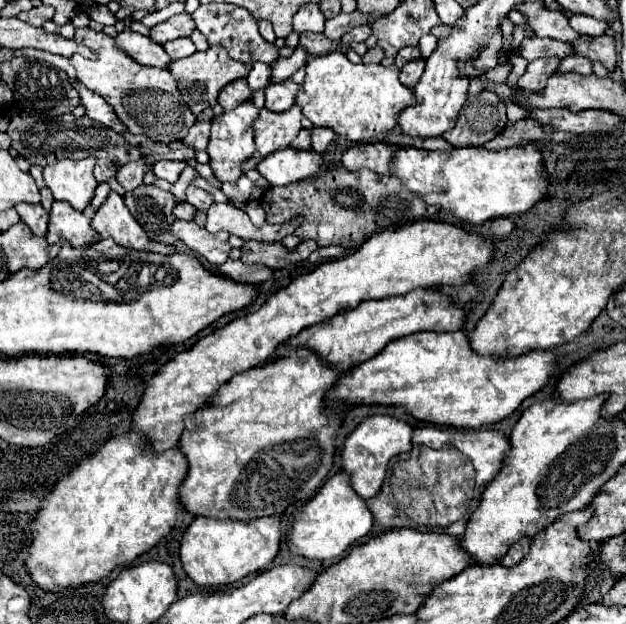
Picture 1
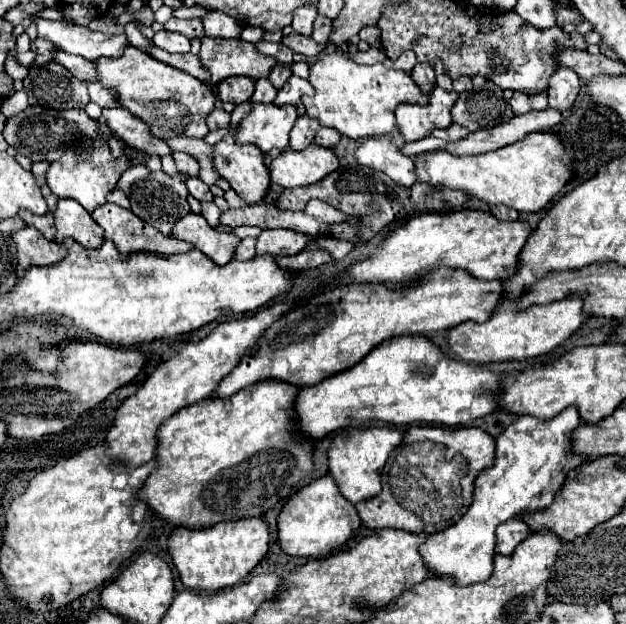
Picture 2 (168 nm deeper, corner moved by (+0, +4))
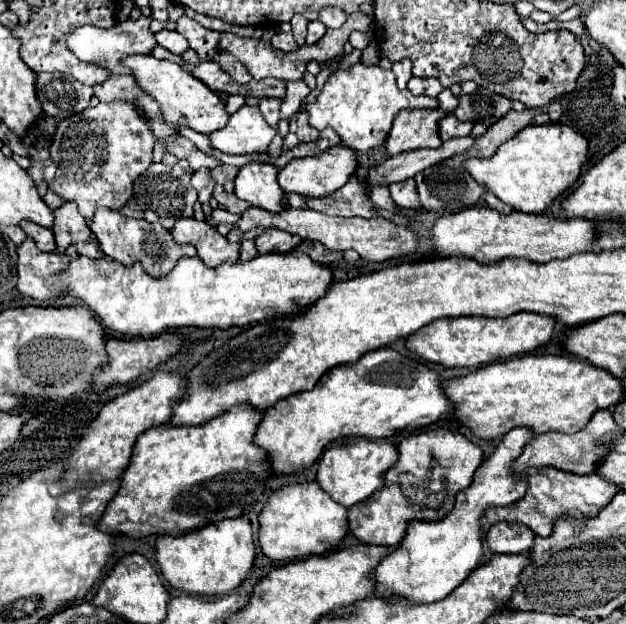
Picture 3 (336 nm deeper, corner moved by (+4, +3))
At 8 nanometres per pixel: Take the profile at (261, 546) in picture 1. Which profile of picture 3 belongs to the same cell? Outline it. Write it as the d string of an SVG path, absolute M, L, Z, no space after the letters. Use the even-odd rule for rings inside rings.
M243 518L221 520L207 524L183 536L159 536L157 540L157 562L165 580L183 592L217 596L237 588L255 560L255 544L251 524Z

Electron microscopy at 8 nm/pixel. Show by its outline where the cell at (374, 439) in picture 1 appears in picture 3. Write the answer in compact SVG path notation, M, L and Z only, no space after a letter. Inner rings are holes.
M353 438L343 444L333 444L323 452L317 468L317 484L335 502L349 508L383 488L383 474L393 466L393 462L397 462L397 448L391 442Z

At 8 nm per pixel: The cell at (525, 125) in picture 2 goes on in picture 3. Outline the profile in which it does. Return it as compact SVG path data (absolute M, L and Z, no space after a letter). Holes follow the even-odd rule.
M465 136L465 138L451 138L447 142L443 142L439 148L419 148L413 152L401 152L397 156L387 158L381 166L369 170L367 180L369 186L375 184L391 184L391 182L403 182L407 178L413 178L415 174L419 174L421 170L435 166L451 156L463 154L469 148L473 148L475 138L473 136Z

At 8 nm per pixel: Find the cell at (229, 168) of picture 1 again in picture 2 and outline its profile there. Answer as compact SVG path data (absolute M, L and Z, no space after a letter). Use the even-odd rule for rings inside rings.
M235 129L215 145L213 163L221 177L247 201L259 203L269 193L269 169L263 161L261 149L253 145L237 145L233 141Z

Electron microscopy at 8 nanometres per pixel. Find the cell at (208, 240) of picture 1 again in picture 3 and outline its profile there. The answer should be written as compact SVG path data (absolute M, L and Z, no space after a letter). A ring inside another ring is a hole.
M181 218L173 230L173 240L177 244L193 244L197 248L197 256L211 268L223 262L239 260L239 244L231 244L225 236L217 232L217 228L207 222L197 222L195 218Z

